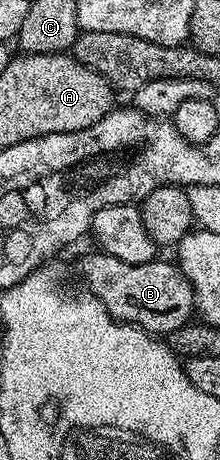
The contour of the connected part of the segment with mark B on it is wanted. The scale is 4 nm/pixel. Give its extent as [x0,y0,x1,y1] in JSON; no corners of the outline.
[85,251,194,335]

